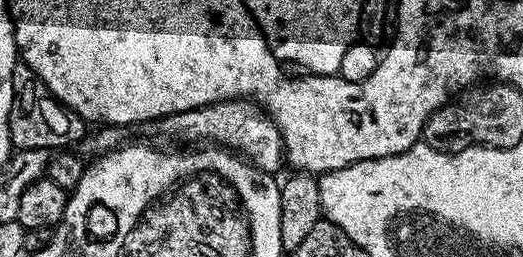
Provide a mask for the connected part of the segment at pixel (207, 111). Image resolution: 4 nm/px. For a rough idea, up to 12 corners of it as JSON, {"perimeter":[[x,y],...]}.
{"perimeter":[[250,100],[159,118],[182,144],[223,147],[277,175],[286,149]]}

